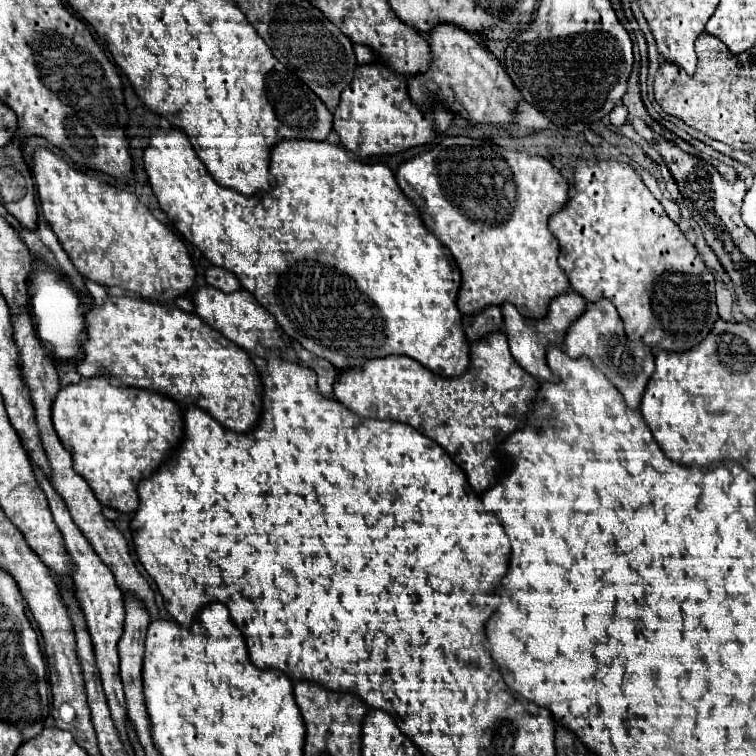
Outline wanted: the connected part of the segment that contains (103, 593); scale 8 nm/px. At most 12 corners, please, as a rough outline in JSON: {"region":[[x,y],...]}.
{"region":[[33,463],[73,565],[111,717],[129,753],[117,641],[123,595]]}

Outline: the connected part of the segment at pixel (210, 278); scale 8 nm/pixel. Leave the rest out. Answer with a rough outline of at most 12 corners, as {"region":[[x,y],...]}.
{"region":[[209,267],[205,281],[217,289],[231,293],[239,289],[233,273],[221,267]]}

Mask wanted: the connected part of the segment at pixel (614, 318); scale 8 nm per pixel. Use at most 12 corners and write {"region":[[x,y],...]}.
{"region":[[609,299],[569,325],[563,351],[589,357],[639,407],[653,351],[627,339]]}

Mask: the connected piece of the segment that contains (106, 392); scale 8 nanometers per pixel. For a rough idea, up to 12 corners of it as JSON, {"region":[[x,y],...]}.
{"region":[[91,377],[59,389],[53,425],[101,505],[183,437],[183,409]]}

